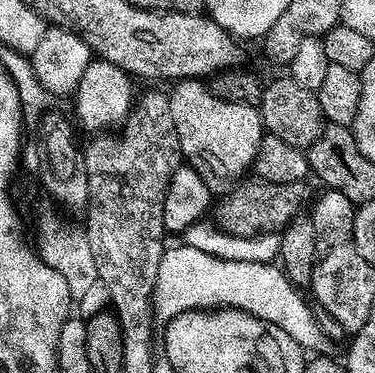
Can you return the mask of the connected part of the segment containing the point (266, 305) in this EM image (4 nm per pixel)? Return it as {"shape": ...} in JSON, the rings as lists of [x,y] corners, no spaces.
{"shape":[[[179,243],[178,248],[167,247],[162,254],[162,261],[158,263],[158,273],[154,282],[154,292],[152,295],[152,308],[157,319],[165,322],[180,312],[191,312],[193,310],[205,310],[207,308],[239,308],[241,312],[252,314],[264,322],[272,322],[272,326],[280,326],[292,342],[296,342],[303,350],[310,354],[321,354],[333,357],[334,344],[330,341],[328,333],[322,329],[320,321],[314,317],[315,309],[311,301],[301,296],[301,291],[296,289],[296,285],[287,278],[277,263],[264,262],[234,262],[225,261],[223,258],[214,258],[203,251],[194,250],[192,246]]]}

